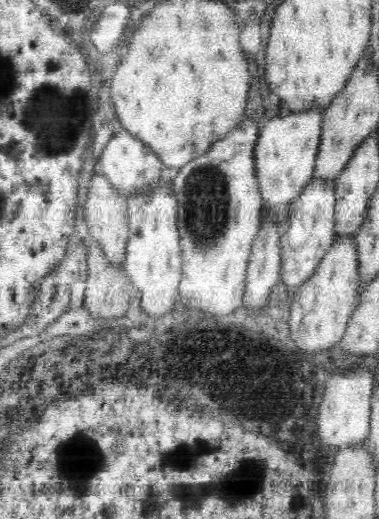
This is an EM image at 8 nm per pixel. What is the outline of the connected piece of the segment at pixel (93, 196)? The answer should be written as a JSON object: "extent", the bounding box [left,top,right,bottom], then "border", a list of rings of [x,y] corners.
{"extent":[86,173,129,264],"border":[[[101,173],[92,174],[86,199],[86,224],[94,243],[98,243],[108,262],[122,264],[129,241],[127,197],[120,194]]]}

